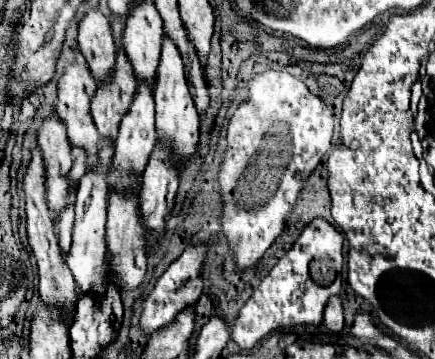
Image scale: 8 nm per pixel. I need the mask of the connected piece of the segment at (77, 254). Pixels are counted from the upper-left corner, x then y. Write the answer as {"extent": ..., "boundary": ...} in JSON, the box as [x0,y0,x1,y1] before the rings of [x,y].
{"extent":[67,138,115,292],"boundary":[[[101,138],[101,148],[97,150],[97,162],[87,174],[79,180],[77,190],[77,204],[75,204],[75,228],[73,228],[73,244],[71,252],[67,254],[67,266],[75,276],[75,282],[79,284],[81,292],[103,292],[105,282],[105,256],[107,256],[107,240],[105,240],[105,222],[107,222],[107,194],[109,184],[107,176],[111,172],[115,152],[115,140]]]}

